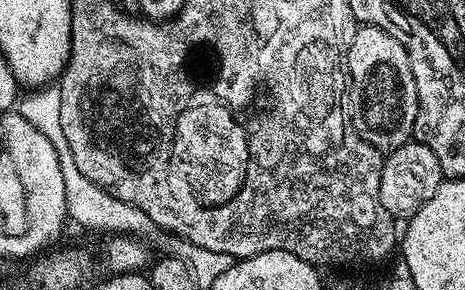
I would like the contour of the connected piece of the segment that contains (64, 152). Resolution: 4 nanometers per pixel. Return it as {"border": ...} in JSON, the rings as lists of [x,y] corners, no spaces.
{"border":[[[45,86],[21,95],[18,100],[18,114],[34,126],[34,130],[42,130],[46,138],[54,146],[58,154],[58,162],[62,166],[62,182],[66,184],[66,206],[68,207],[68,220],[71,223],[81,224],[84,228],[90,228],[96,232],[98,230],[103,234],[131,234],[137,236],[140,232],[156,232],[157,226],[149,216],[142,214],[138,206],[130,206],[122,202],[122,198],[114,198],[102,186],[90,182],[78,166],[74,166],[74,154],[70,154],[70,146],[66,142],[66,134],[62,134],[62,118],[60,117],[60,89],[56,86]]]}

